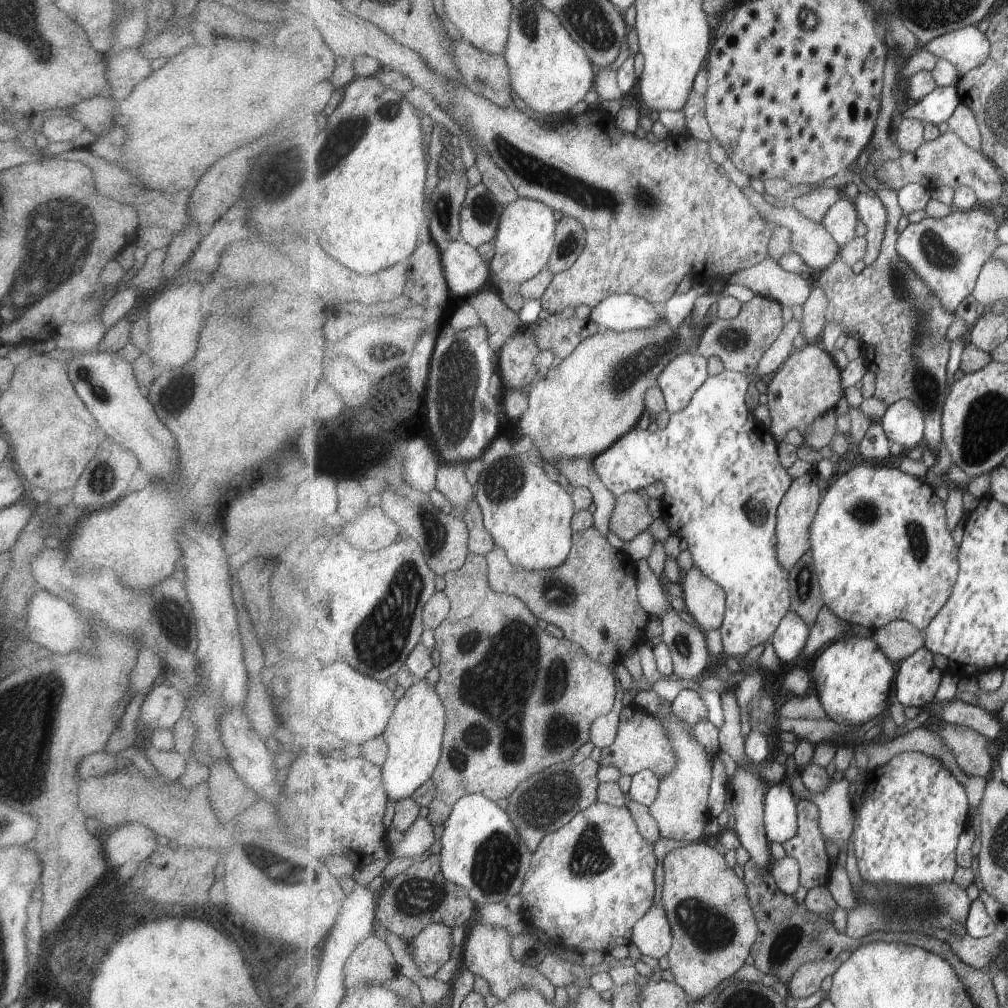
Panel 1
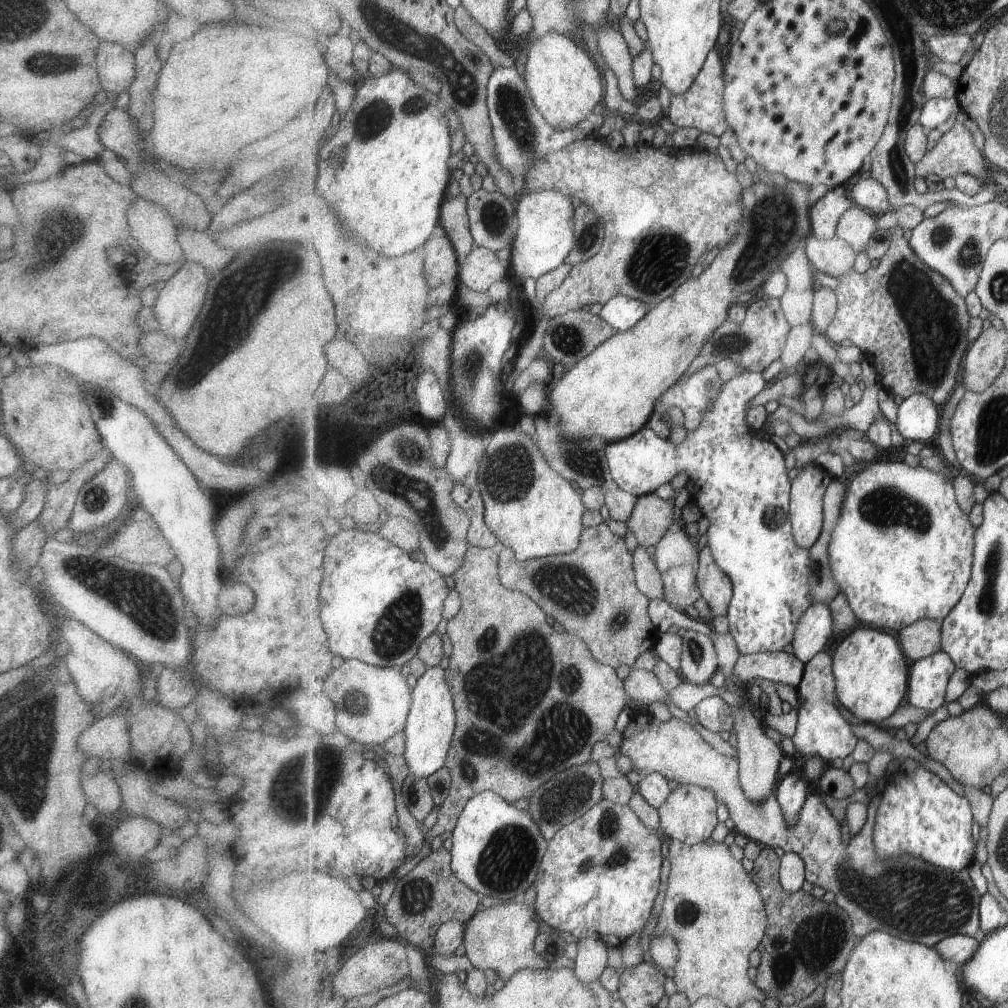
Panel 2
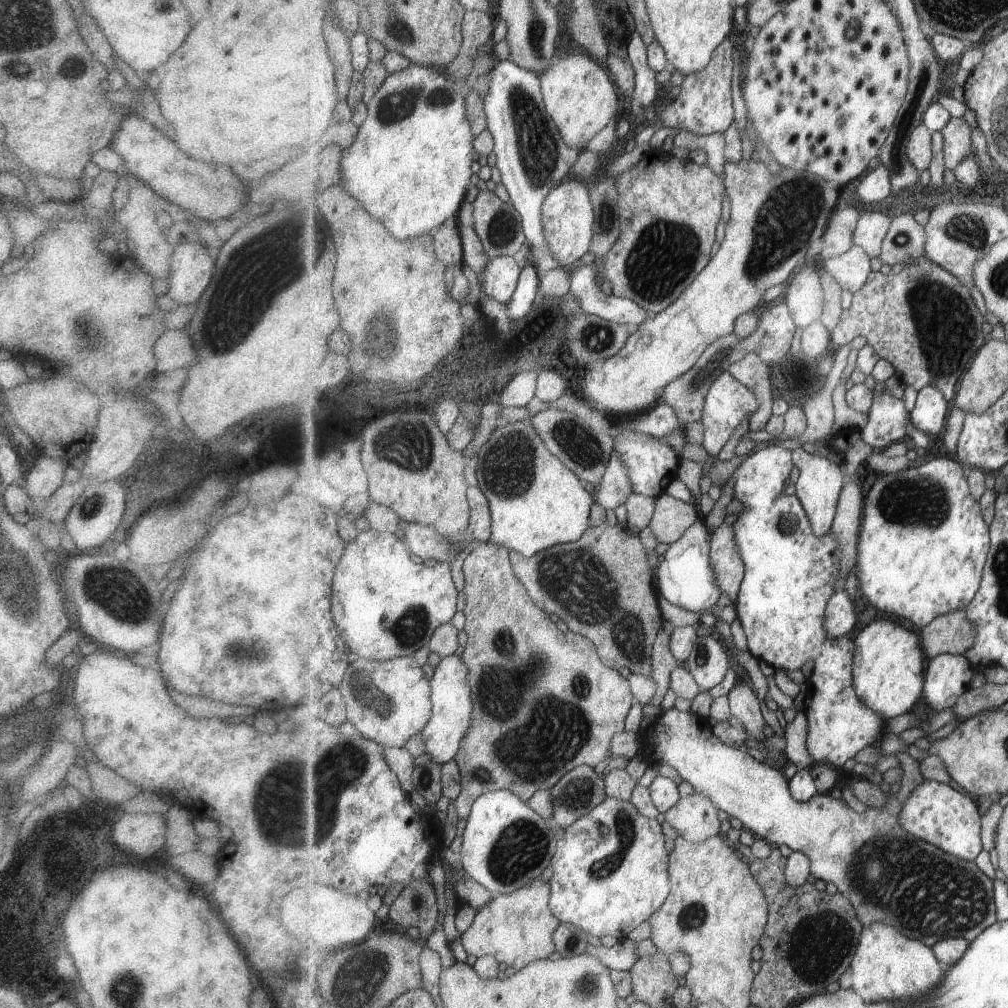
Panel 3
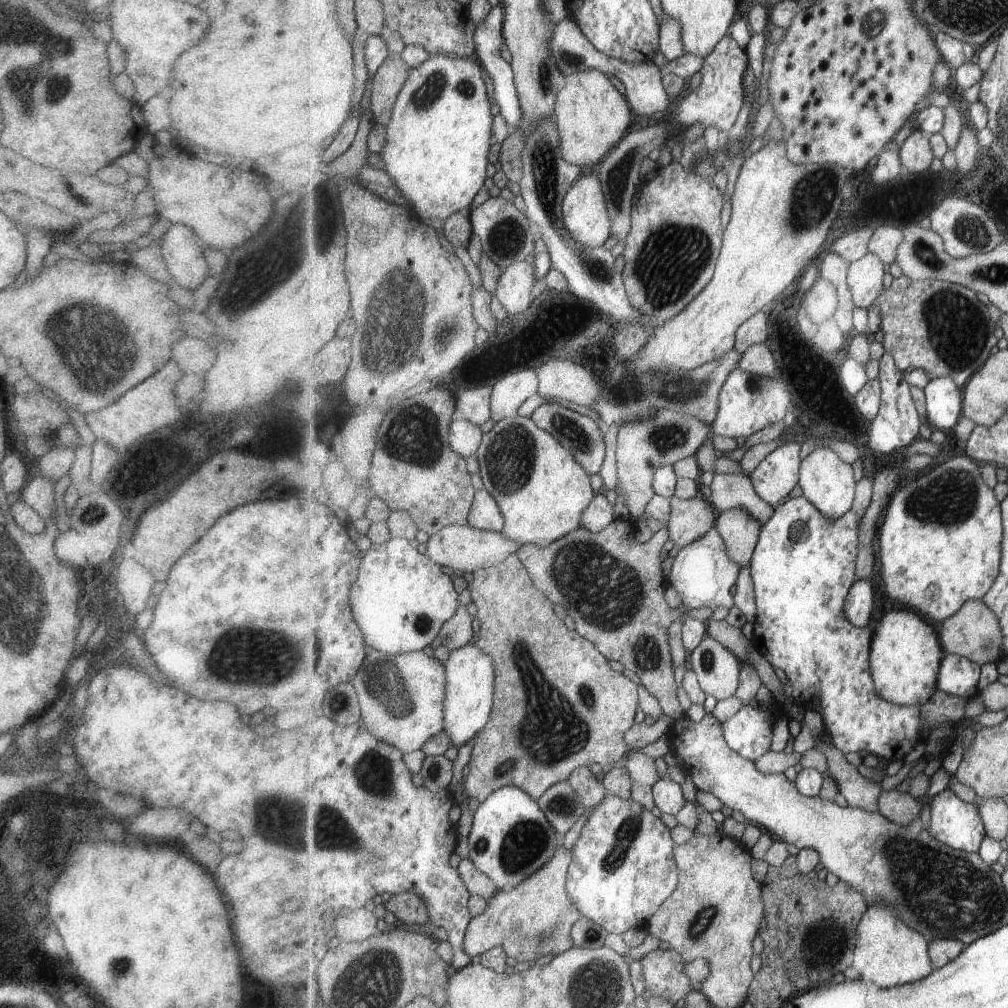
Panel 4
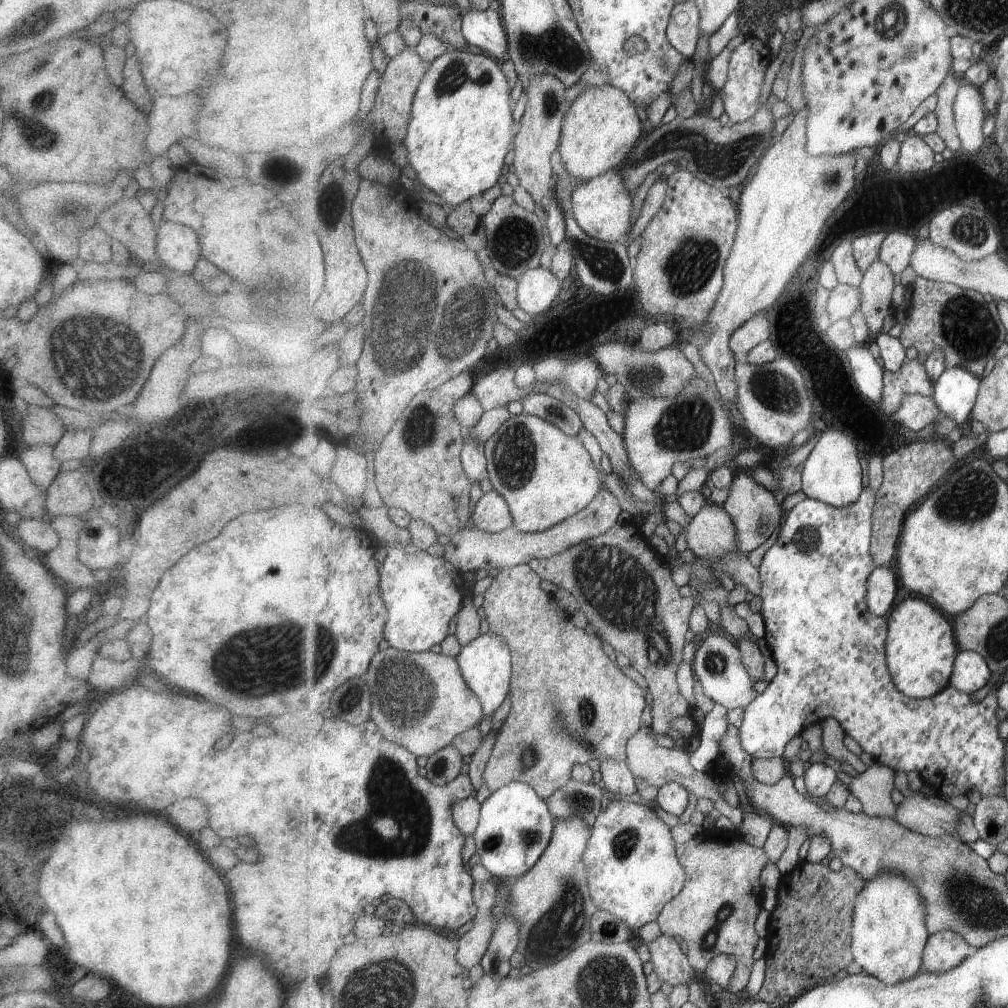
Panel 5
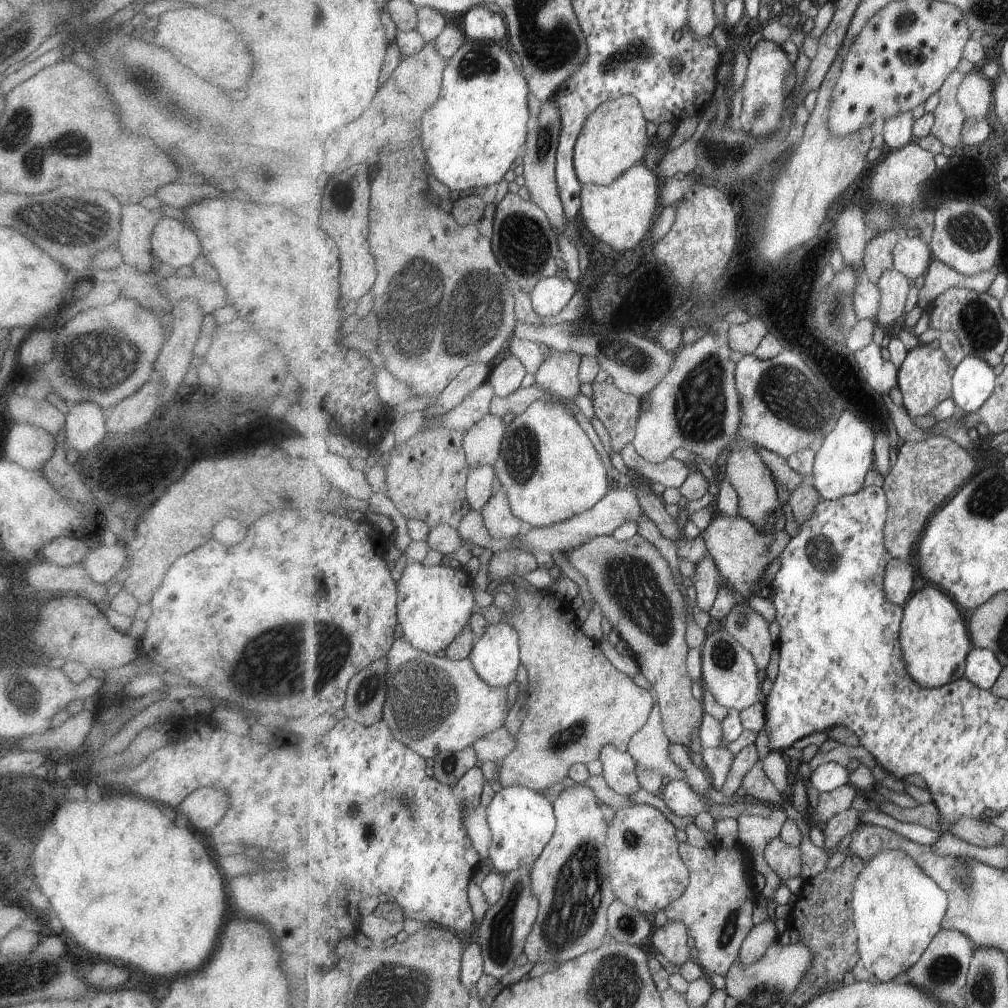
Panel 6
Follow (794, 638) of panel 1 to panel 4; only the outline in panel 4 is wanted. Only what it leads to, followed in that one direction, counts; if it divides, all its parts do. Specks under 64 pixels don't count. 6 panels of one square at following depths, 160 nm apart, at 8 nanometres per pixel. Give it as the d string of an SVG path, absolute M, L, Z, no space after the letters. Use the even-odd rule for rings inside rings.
M859 579L846 599L846 615L858 627L866 627L871 622L875 608L875 588L869 579Z

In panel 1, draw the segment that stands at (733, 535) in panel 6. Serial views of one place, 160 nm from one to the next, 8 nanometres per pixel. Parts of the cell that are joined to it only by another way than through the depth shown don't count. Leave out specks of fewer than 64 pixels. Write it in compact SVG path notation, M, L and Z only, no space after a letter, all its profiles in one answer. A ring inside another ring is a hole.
M640 491L617 497L617 504L610 518L609 531L627 542L645 532L655 518L649 512L648 498Z

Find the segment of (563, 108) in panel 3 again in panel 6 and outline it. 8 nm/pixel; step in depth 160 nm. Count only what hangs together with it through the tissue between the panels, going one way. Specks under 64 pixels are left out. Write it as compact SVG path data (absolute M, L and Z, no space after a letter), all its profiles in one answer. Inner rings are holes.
M634 96L605 101L584 126L576 142L574 162L583 185L610 185L623 173L637 164L642 164L650 137L647 136L647 119L640 100Z

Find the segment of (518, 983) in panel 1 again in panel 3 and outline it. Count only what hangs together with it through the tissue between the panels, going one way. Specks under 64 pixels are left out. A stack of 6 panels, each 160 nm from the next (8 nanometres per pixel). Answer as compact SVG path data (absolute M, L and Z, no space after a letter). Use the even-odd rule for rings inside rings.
M536 878L531 884L506 895L497 895L495 898L477 913L473 924L460 936L460 940L468 954L476 957L495 955L501 965L511 966L517 971L531 962L539 959L548 959L556 951L554 936L560 929L561 921L554 915L550 905L552 898L552 884L549 881Z

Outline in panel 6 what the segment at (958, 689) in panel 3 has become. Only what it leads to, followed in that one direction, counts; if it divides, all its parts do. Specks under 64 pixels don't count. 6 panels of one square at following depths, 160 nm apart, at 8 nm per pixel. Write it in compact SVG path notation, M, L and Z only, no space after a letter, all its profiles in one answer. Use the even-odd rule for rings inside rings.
M973 646L972 652L968 656L964 676L974 682L974 685L985 690L992 690L1003 672L1005 672L1005 666L1000 658L997 658L994 650Z

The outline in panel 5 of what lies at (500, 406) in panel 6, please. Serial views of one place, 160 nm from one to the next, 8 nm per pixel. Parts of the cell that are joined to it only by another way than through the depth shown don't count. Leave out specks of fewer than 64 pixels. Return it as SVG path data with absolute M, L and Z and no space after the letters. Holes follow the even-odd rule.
M538 391L521 400L523 400L525 413L552 422L568 435L577 436L584 427L583 419L574 408L550 394Z

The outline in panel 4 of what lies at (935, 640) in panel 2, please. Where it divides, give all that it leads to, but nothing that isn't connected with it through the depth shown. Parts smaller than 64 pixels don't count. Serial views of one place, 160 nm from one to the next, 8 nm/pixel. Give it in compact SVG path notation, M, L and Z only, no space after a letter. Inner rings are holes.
M981 599L967 601L957 614L938 624L945 655L960 654L979 664L996 663L1004 656L1004 628L996 612Z

